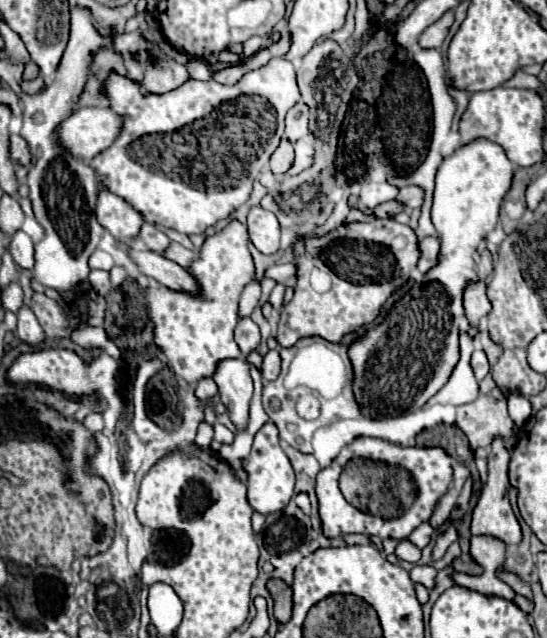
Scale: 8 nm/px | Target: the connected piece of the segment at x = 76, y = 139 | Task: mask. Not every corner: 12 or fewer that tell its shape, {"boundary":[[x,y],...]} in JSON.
{"boundary":[[79,108],[57,130],[79,158],[95,158],[121,134],[109,108]]}

